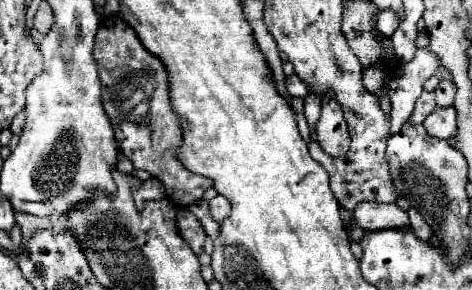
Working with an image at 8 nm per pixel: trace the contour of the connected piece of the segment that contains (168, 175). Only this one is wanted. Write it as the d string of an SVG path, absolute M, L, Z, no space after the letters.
M121 17L109 19L99 27L93 55L99 65L103 107L115 129L115 139L123 155L133 163L135 169L143 169L151 177L159 179L167 197L177 205L187 207L199 201L201 195L211 187L211 181L187 171L173 155L173 149L177 149L181 143L181 127L179 117L171 113L165 67L159 63L159 59L153 59L145 47L141 47L139 37Z

